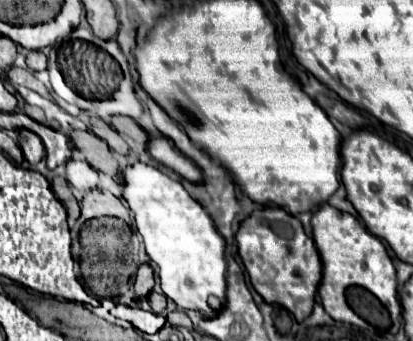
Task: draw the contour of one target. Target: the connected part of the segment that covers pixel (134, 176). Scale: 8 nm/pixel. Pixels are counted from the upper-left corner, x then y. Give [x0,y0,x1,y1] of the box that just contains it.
[121,160,225,316]

